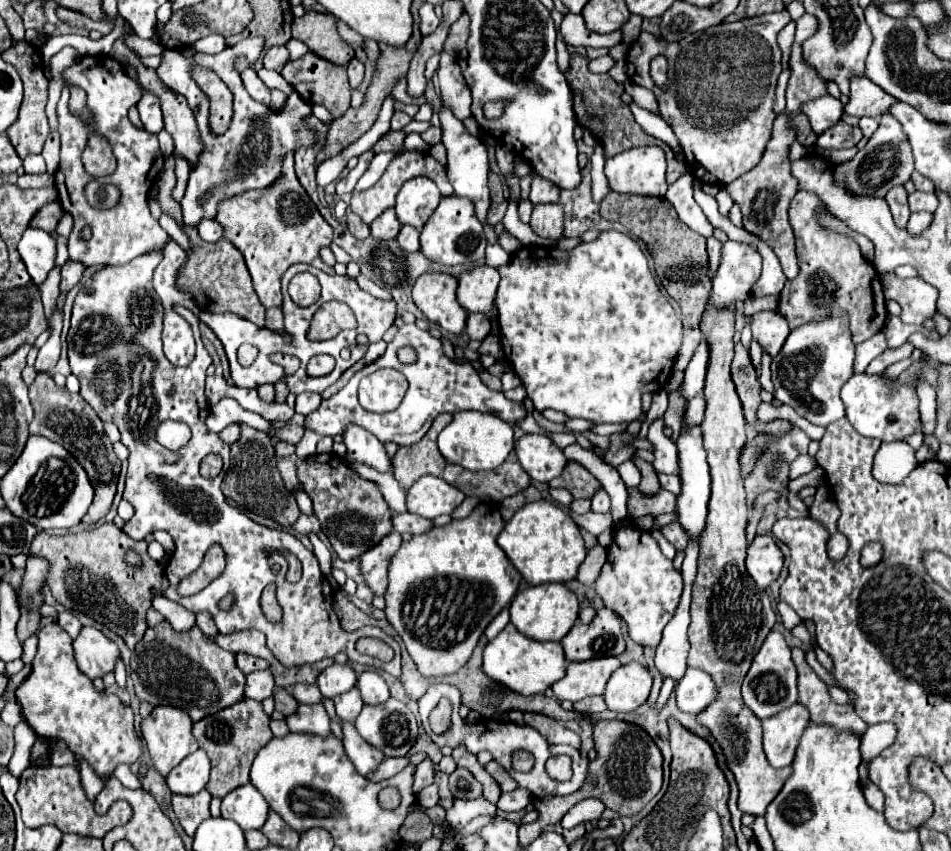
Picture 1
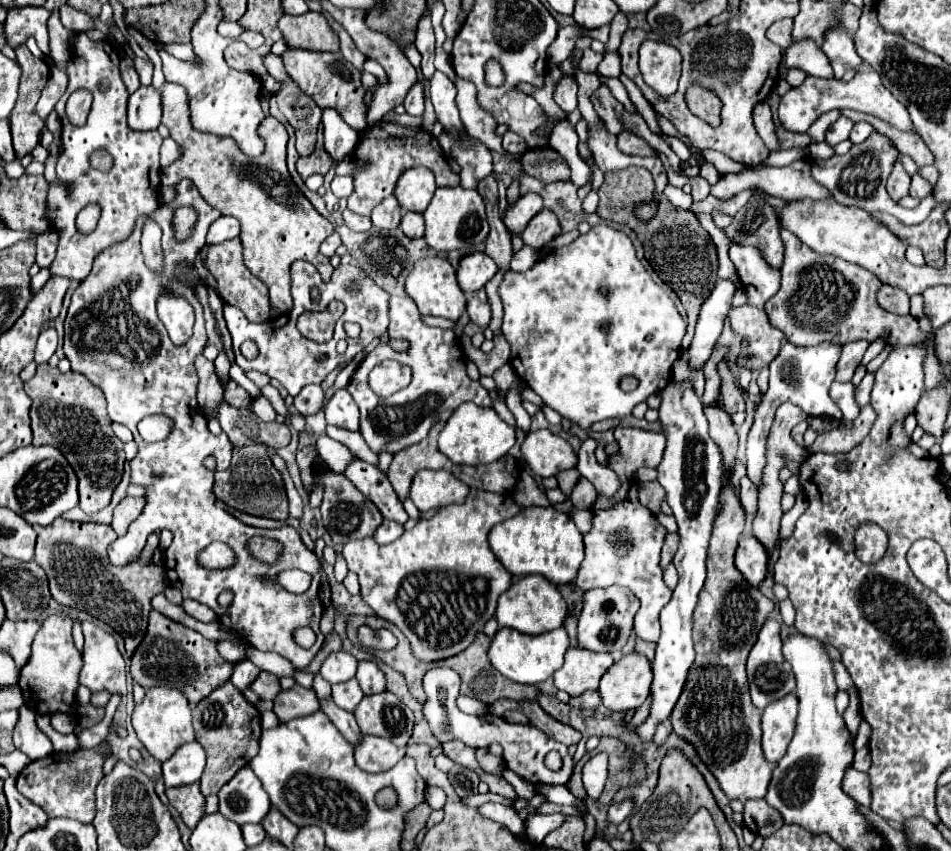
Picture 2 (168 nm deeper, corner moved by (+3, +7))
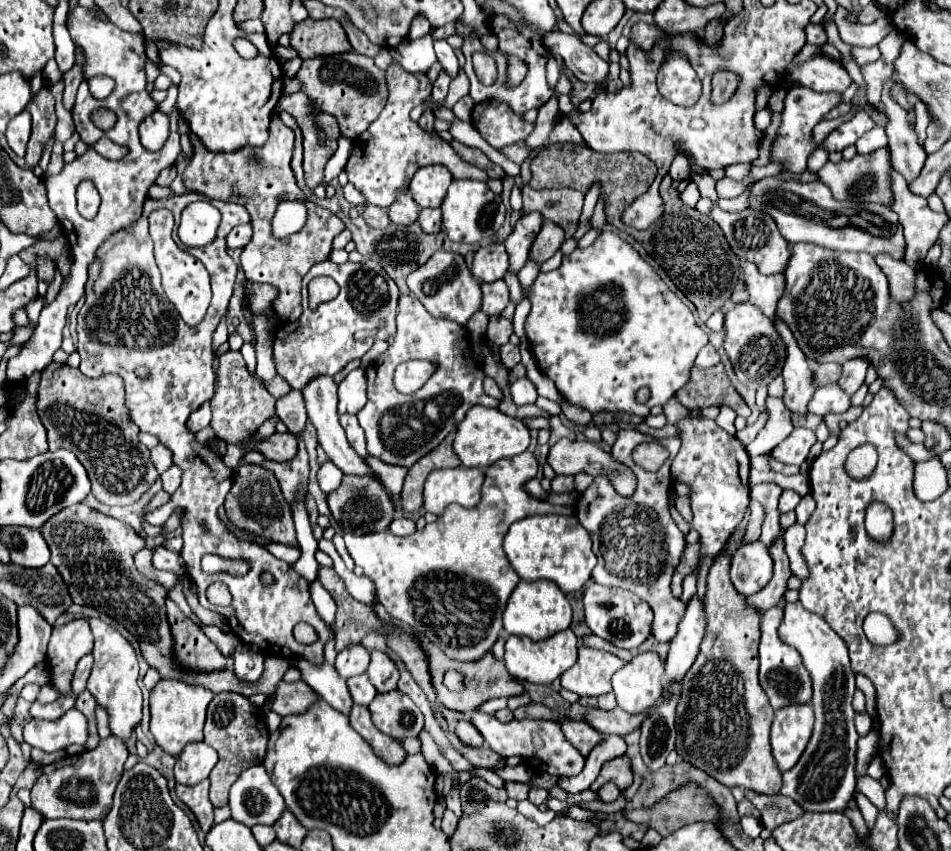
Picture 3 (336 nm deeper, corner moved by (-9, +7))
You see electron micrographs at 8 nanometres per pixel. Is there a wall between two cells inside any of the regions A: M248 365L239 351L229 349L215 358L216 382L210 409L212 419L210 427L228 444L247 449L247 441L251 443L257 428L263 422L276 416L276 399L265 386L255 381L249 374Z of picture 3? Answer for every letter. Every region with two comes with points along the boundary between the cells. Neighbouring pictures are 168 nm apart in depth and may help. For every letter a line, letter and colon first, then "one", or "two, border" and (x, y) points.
A: one

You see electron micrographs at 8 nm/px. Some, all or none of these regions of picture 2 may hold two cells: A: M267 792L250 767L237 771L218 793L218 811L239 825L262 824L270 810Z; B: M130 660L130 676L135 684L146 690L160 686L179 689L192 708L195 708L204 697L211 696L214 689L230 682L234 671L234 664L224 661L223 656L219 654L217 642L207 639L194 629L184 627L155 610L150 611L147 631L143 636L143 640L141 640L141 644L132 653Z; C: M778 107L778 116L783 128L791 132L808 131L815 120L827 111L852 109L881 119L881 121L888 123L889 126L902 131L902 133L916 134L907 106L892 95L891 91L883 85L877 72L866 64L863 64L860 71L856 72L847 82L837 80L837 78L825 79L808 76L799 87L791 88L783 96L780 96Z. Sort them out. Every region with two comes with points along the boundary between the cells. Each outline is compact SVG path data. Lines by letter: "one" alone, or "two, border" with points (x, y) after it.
A: one
B: one
C: one

